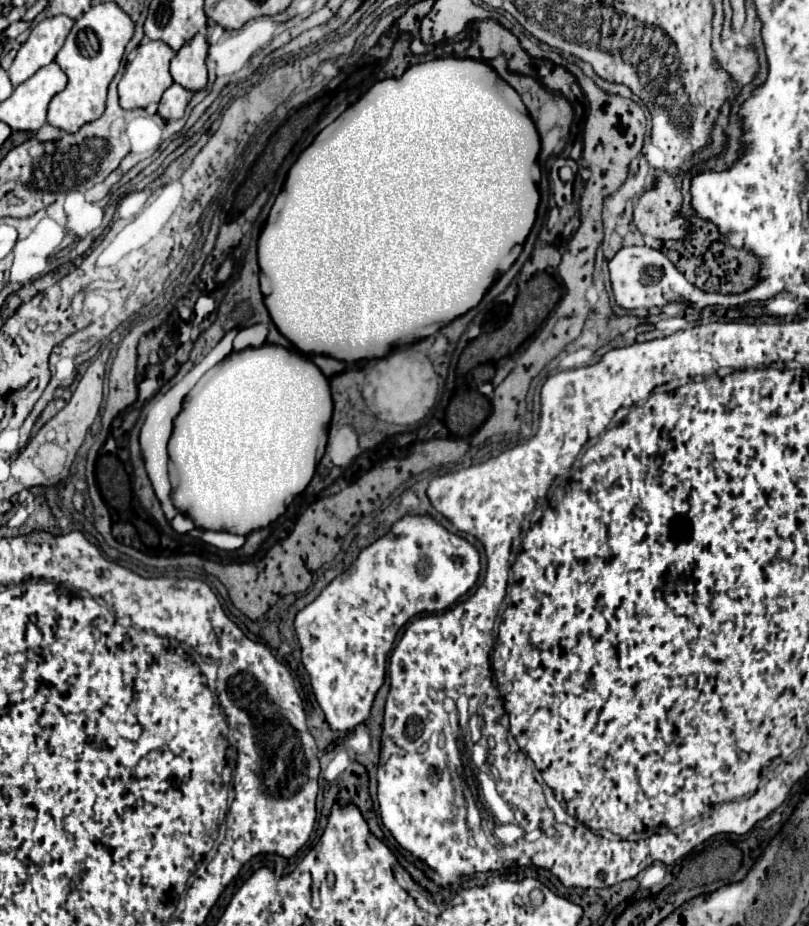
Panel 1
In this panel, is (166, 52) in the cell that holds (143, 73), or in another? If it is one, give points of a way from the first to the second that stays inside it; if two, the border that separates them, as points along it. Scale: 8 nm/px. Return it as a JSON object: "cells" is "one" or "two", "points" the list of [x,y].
{"cells":"one","points":[[153,61]]}

